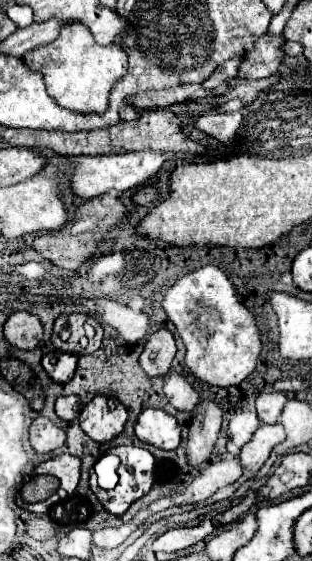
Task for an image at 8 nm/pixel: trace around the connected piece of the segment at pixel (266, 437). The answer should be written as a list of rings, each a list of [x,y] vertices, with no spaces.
[[[279,423],[277,425],[261,425],[253,433],[251,441],[245,443],[245,447],[239,453],[239,459],[243,461],[243,473],[245,475],[241,475],[237,479],[237,487],[257,475],[257,471],[269,459],[273,447],[283,443],[283,439],[285,439],[285,431],[283,431],[283,427]]]

